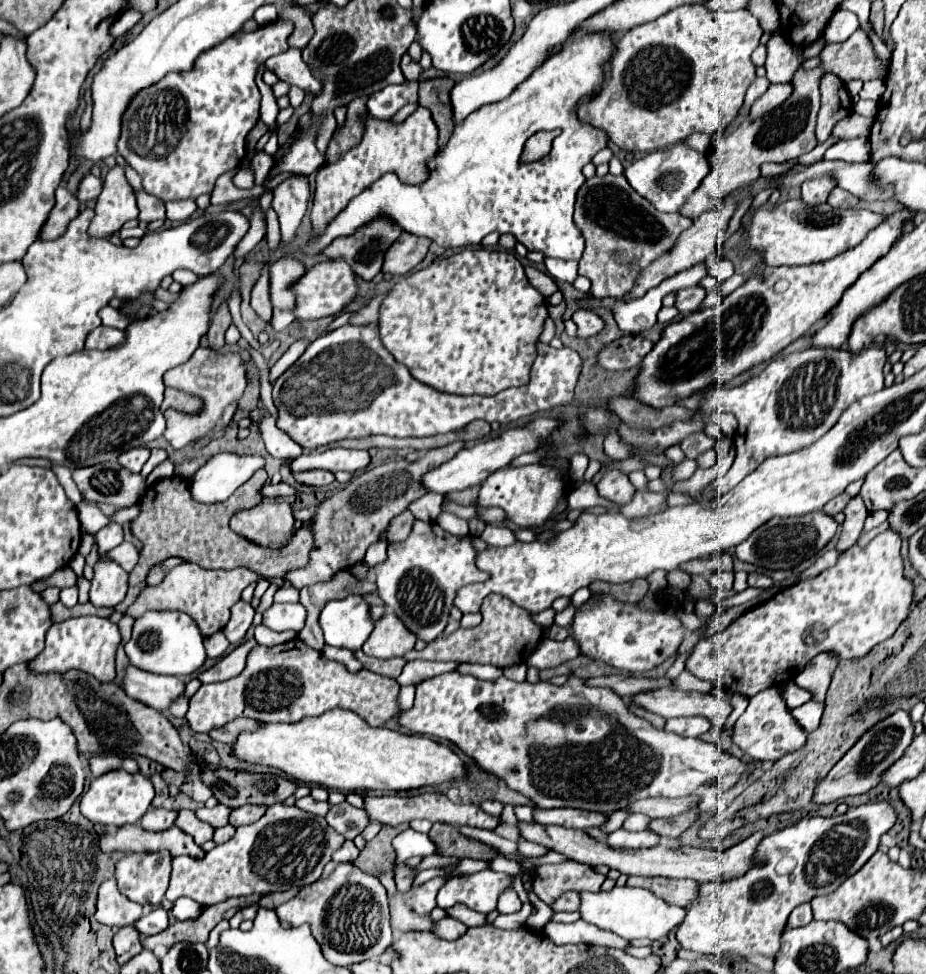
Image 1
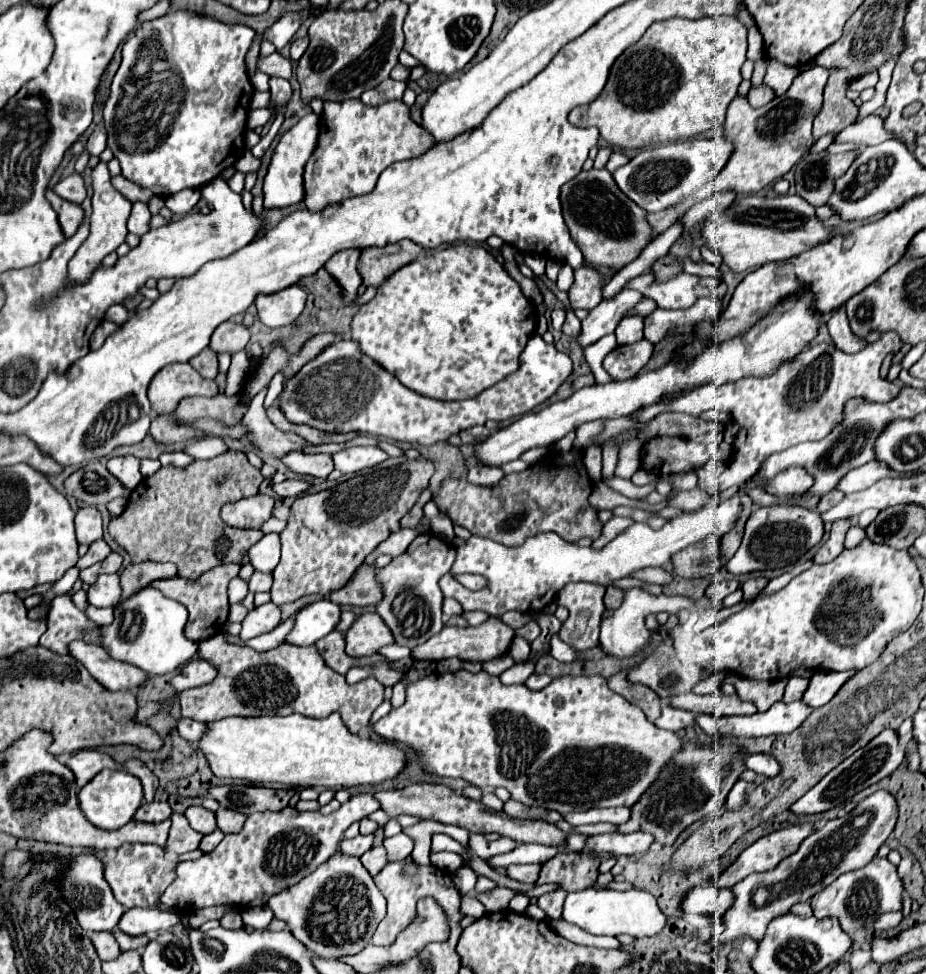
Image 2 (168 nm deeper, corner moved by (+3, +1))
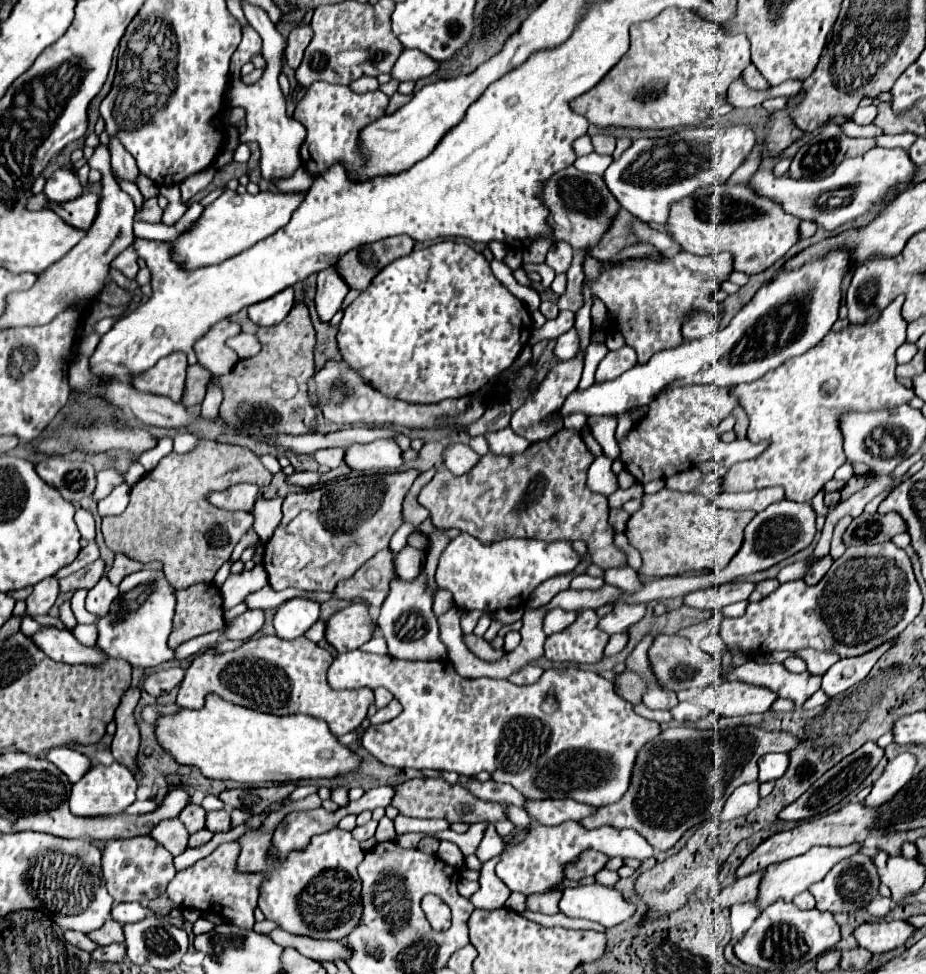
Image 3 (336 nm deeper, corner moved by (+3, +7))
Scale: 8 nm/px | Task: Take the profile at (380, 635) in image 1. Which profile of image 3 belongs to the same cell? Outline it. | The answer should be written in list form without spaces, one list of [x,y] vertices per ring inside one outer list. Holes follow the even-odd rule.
[[[351,604],[337,610],[325,622],[325,640],[337,652],[357,650],[373,638],[373,620],[369,616],[367,604]]]

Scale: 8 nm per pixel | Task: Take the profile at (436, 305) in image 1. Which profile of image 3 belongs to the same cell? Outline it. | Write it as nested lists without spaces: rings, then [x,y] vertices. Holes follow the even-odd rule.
[[[441,242],[391,262],[373,278],[369,288],[343,312],[337,348],[347,366],[359,370],[377,392],[409,404],[437,404],[445,398],[463,398],[507,370],[531,332],[529,310],[491,274],[483,254],[467,244]]]

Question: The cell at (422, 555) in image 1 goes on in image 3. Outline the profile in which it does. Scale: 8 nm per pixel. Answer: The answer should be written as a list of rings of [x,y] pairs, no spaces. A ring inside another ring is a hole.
[[[419,574],[419,578],[413,582],[405,582],[399,578],[391,582],[391,592],[383,602],[377,618],[377,626],[387,642],[389,654],[401,660],[445,660],[447,658],[447,648],[439,638],[437,618],[431,606],[433,606],[433,594],[429,588],[425,588],[423,574]]]

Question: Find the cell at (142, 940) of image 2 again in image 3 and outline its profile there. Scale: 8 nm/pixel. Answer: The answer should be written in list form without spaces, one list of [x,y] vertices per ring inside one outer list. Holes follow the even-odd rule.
[[[105,920],[105,924],[99,930],[93,930],[87,934],[95,944],[111,944],[111,942],[123,942],[123,928],[115,920]]]

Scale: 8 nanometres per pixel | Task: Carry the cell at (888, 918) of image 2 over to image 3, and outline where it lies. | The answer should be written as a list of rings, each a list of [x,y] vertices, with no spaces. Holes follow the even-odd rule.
[[[873,896],[873,900],[867,904],[867,912],[877,916],[877,918],[883,918],[889,910],[891,910],[893,902],[891,898],[883,898],[883,896]]]

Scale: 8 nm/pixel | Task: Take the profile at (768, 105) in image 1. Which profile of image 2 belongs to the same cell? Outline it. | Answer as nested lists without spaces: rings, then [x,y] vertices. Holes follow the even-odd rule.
[[[765,84],[749,90],[749,104],[751,104],[751,106],[765,106],[765,104],[769,104],[773,98],[775,98],[775,90],[769,88],[769,86],[765,86]]]

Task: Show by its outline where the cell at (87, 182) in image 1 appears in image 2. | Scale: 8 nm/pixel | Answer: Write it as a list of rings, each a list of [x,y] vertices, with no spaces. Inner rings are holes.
[[[71,174],[71,176],[63,178],[53,190],[61,198],[65,198],[69,202],[75,202],[75,204],[81,204],[87,198],[87,188],[85,188],[85,182],[83,182],[81,174]]]

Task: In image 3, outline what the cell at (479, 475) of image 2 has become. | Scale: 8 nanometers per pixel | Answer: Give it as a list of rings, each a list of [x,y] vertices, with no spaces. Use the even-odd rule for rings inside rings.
[[[449,444],[443,450],[443,464],[455,476],[461,476],[461,474],[469,472],[477,462],[479,462],[479,454],[473,452],[465,444]]]

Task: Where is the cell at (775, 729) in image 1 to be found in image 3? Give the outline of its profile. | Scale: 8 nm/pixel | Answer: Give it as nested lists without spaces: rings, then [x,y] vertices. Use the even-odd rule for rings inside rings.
[[[765,754],[759,760],[759,782],[769,782],[777,780],[785,774],[789,766],[789,756],[787,754]]]

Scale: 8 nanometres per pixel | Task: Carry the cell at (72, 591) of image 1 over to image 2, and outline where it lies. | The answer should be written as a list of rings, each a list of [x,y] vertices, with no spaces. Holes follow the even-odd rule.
[[[59,594],[51,602],[47,630],[41,636],[39,644],[57,654],[69,654],[69,644],[73,640],[85,640],[87,644],[101,646],[101,626],[87,618],[83,610],[79,610],[71,594]]]

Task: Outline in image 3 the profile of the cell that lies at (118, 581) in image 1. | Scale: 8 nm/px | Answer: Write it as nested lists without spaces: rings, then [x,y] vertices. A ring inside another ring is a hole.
[[[103,576],[87,594],[87,610],[97,618],[103,618],[109,612],[109,606],[115,600],[115,596],[117,596],[117,586],[113,586]]]

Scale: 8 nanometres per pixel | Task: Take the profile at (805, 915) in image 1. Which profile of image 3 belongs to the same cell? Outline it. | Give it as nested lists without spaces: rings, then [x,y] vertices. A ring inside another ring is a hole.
[[[801,892],[801,894],[797,894],[797,898],[793,898],[793,904],[797,904],[797,908],[801,908],[801,910],[811,910],[811,908],[815,908],[815,898],[811,896],[811,892]]]

